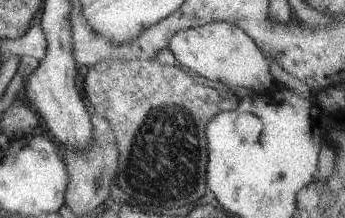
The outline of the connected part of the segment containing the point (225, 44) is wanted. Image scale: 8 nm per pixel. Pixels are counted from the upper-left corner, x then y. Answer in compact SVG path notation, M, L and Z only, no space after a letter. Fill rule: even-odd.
M210 22L177 31L170 37L167 49L172 52L175 65L222 85L254 89L258 93L279 90L268 72L268 61L258 46L239 27L226 22Z

